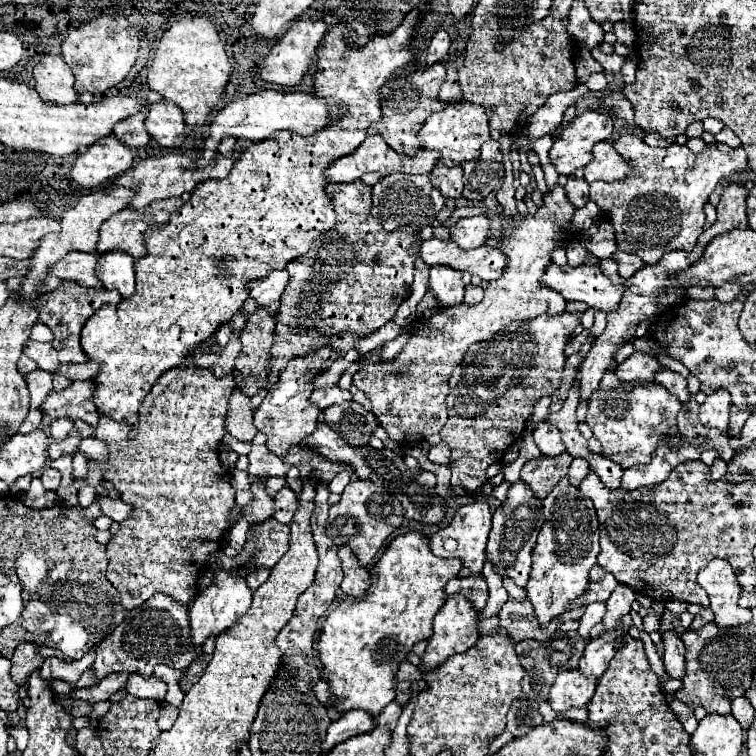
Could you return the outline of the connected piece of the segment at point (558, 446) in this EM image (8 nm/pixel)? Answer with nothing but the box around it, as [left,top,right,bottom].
[533,420,565,456]

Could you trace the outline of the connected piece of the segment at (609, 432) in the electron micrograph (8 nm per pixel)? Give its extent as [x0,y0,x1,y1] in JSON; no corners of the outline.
[587,372,681,468]

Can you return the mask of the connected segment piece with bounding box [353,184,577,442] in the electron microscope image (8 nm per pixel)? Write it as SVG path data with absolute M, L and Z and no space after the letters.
M555 184L555 188L545 192L543 204L535 214L523 216L517 212L505 218L495 246L507 254L507 266L503 268L501 278L487 284L485 298L473 306L459 304L451 308L439 308L429 318L417 318L407 344L393 360L365 364L355 372L353 384L371 400L371 410L391 440L419 442L431 434L437 434L445 426L449 376L473 344L489 340L511 322L531 320L539 314L555 316L565 312L563 296L549 286L543 286L541 278L547 270L547 264L551 264L553 250L563 248L565 244L559 242L557 236L573 236L571 222L575 210L577 208L569 202L565 188Z

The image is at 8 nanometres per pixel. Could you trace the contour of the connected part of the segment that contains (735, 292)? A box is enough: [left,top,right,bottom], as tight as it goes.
[715,282,743,302]

